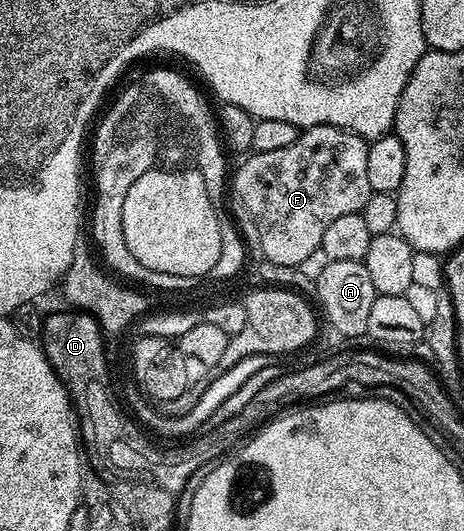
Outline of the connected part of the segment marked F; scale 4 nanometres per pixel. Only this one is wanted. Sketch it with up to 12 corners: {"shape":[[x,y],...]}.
{"shape":[[314,124],[245,155],[234,195],[299,268],[372,196],[369,141]]}

